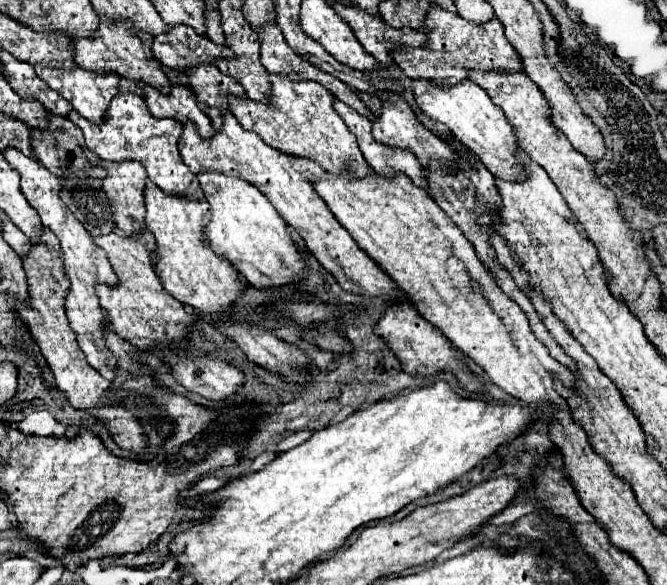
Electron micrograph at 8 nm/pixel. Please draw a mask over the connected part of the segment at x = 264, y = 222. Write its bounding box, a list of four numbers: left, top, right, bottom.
[199,170,303,288]

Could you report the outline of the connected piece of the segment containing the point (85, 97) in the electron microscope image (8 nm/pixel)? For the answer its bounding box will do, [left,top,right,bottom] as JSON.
[35,66,119,122]

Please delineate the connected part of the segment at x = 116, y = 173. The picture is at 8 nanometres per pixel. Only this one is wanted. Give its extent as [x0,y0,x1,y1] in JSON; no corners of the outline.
[101,160,147,232]

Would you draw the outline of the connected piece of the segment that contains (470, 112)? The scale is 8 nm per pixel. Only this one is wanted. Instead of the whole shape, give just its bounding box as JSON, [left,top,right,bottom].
[411,78,521,180]

